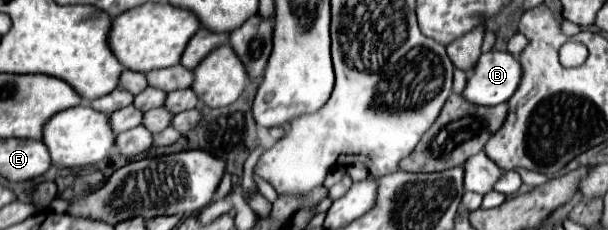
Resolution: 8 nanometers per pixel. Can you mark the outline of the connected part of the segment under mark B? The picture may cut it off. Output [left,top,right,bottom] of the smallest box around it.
[463,51,523,105]

